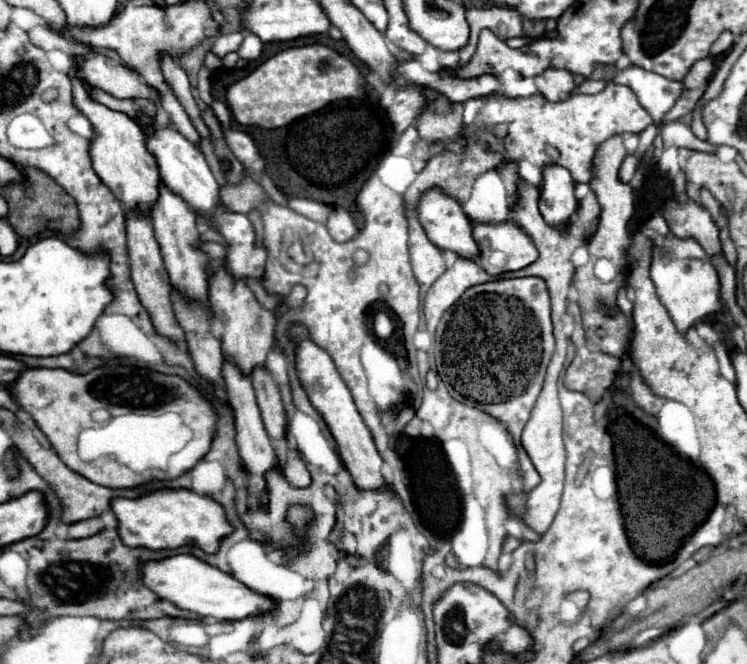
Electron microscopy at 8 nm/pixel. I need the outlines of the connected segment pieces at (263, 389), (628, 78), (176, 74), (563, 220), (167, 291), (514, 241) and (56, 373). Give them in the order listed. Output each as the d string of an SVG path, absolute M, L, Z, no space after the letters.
M255 369L251 375L257 405L263 415L263 425L267 429L267 435L271 439L285 439L287 435L287 415L283 409L283 401L277 389L277 383L273 381L271 373L267 369Z
M637 65L617 71L613 81L617 85L627 85L635 93L637 101L643 105L643 109L647 109L655 125L661 123L683 93L683 81L667 81L667 77L659 77L657 73L639 69Z
M159 53L159 63L161 63L163 77L165 77L167 85L171 85L171 91L175 93L175 97L179 97L179 103L187 111L187 115L189 115L191 123L195 125L195 129L199 131L199 135L203 139L213 141L213 135L211 135L209 127L205 125L205 121L201 117L201 109L197 107L197 103L195 103L195 99L191 95L191 87L189 87L187 73L177 65L177 61L169 53Z
M551 165L543 169L543 189L539 211L549 225L563 229L571 215L577 211L579 201L575 197L575 181L565 167Z
M129 213L127 217L127 247L129 247L129 261L131 261L131 281L137 289L137 295L147 309L155 331L161 337L167 337L169 341L183 343L183 329L179 329L179 323L175 321L175 311L171 309L171 281L167 277L167 269L163 265L161 249L159 243L155 241L153 229L151 229L151 219L139 213Z
M473 223L473 237L481 249L481 259L477 263L489 275L525 269L535 261L535 257L539 257L531 237L527 237L527 233L513 223Z
M133 365L99 367L85 375L69 373L65 369L27 369L27 373L19 377L19 381L11 383L11 393L15 393L15 403L21 409L25 409L31 415L31 419L39 425L39 429L45 433L45 437L49 439L59 459L75 473L105 487L137 487L159 475L153 469L145 473L135 473L129 467L121 465L111 455L99 457L93 461L83 461L77 453L77 437L83 429L95 427L91 417L93 411L107 409L111 417L127 415L127 413L139 413L139 415L161 415L165 411L177 413L183 419L183 423L191 429L193 437L185 447L185 451L173 453L175 477L189 471L209 451L211 437L215 431L215 419L217 419L217 413L211 407L211 403L203 399L181 377L161 375L161 373L155 373L143 367L133 367Z

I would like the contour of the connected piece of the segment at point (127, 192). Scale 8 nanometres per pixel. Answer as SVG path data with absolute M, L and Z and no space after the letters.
M71 75L73 83L73 99L79 111L93 123L95 127L95 139L91 141L91 159L93 159L93 169L101 177L101 181L113 191L117 201L123 205L123 209L129 213L139 205L143 213L151 213L151 205L155 205L155 197L159 197L159 165L155 157L147 149L147 139L141 131L141 127L129 119L125 113L111 111L109 107L93 101L87 91L81 85L81 79Z

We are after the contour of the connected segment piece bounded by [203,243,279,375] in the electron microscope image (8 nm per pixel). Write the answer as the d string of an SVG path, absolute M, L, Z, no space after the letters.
M203 243L203 251L209 255L211 263L215 263L215 273L209 287L209 305L215 313L215 319L210 328L219 333L223 357L227 361L235 361L235 365L239 365L239 369L249 375L255 367L267 365L267 355L273 349L273 331L279 313L263 309L243 281L235 281L225 273L225 269L219 265L219 261L225 257L225 249L219 243Z

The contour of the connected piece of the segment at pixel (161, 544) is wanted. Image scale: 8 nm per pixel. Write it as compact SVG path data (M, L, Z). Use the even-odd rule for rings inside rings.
M155 489L137 499L117 497L111 501L111 511L119 521L117 531L127 547L147 547L159 551L197 545L205 553L215 553L221 539L233 531L225 519L223 507L217 501L189 489Z

